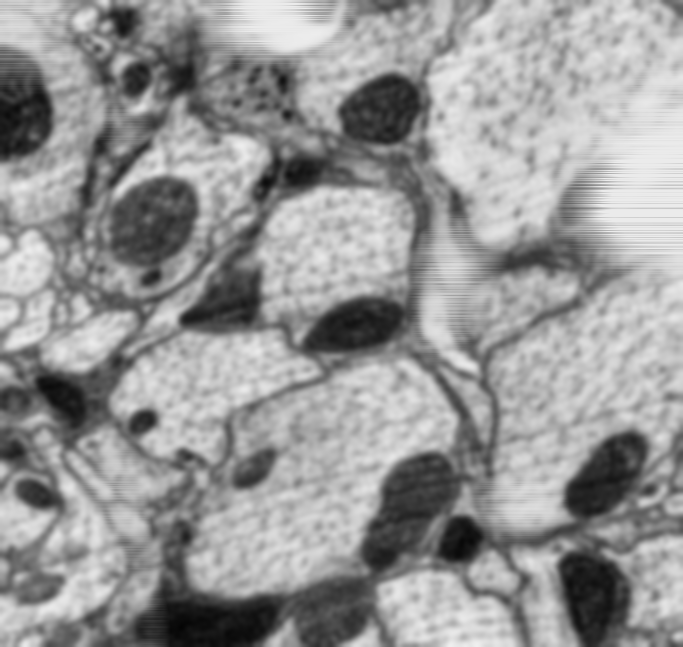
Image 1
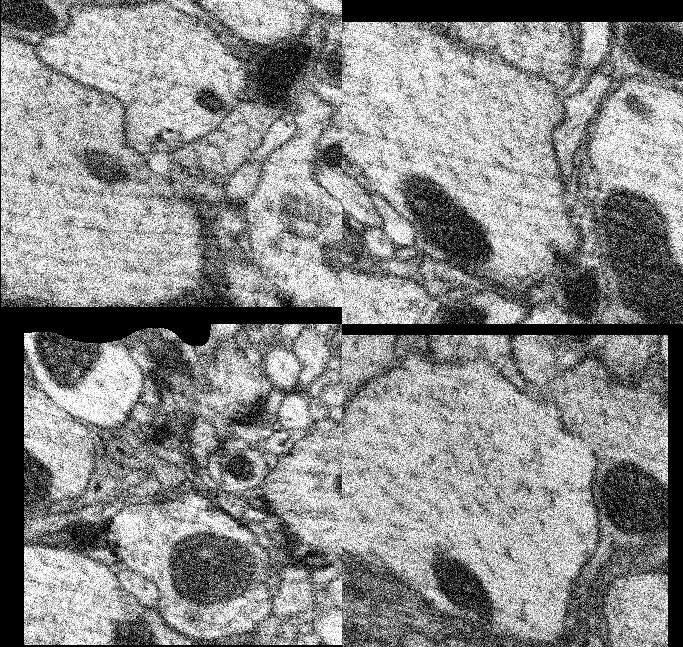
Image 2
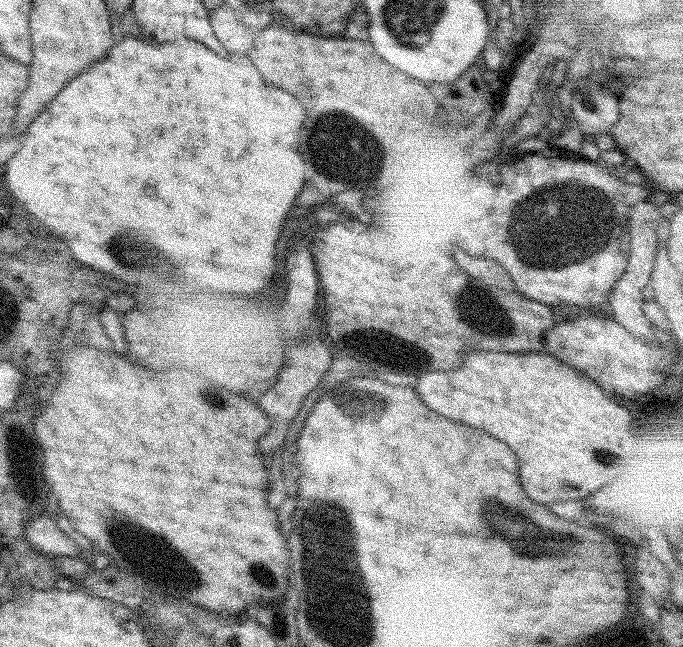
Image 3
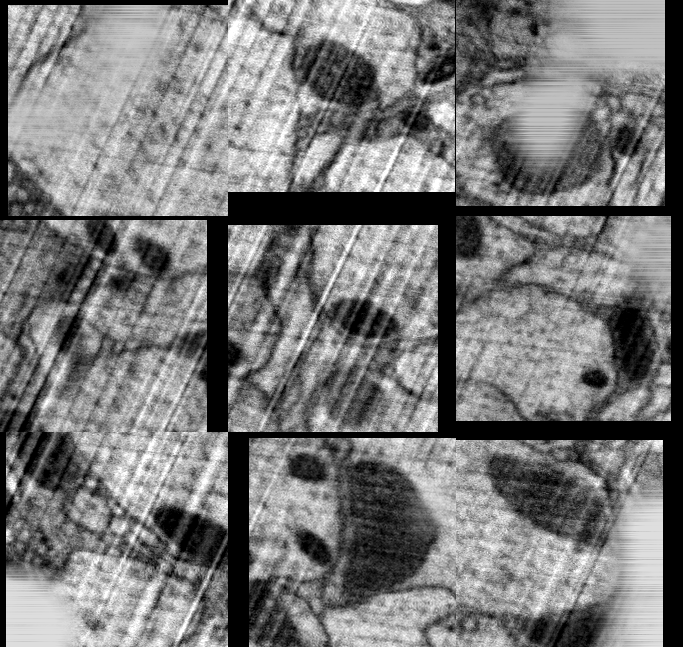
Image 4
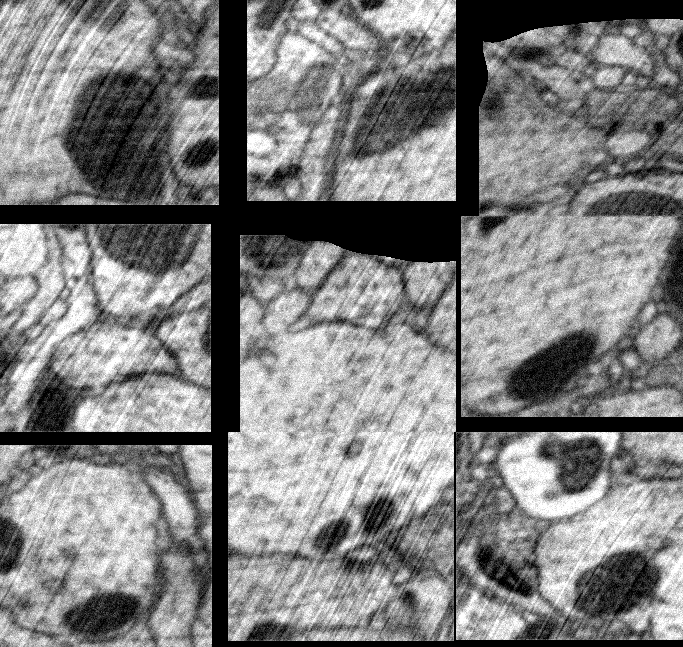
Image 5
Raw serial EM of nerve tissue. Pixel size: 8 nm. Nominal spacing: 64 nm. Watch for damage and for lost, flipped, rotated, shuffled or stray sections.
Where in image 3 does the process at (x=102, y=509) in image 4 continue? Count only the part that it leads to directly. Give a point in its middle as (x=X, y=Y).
(x=42, y=531)

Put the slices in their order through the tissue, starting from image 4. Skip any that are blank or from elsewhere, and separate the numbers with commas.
4, 5, 3, 2, 1

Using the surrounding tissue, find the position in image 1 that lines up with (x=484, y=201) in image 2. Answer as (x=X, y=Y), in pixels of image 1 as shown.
(x=561, y=463)

